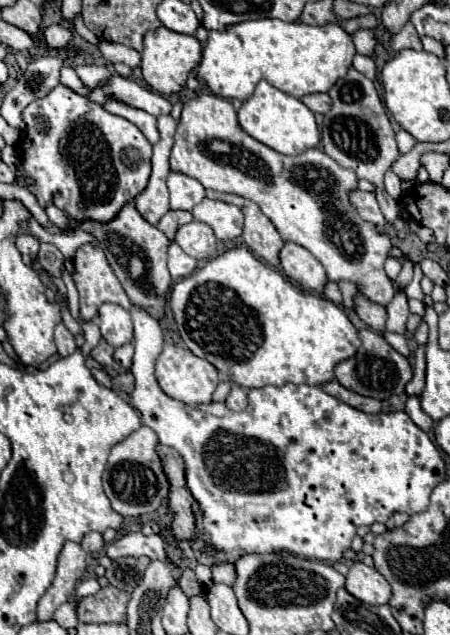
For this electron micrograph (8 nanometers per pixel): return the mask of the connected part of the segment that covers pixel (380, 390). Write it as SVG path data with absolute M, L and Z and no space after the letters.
M362 329L362 331L358 331L358 335L360 335L362 345L354 357L336 365L336 379L346 389L350 389L358 395L364 395L364 397L378 399L378 401L386 401L392 395L402 393L406 383L412 379L412 367L410 367L408 359L404 355L400 355L396 349L392 349L378 331Z

